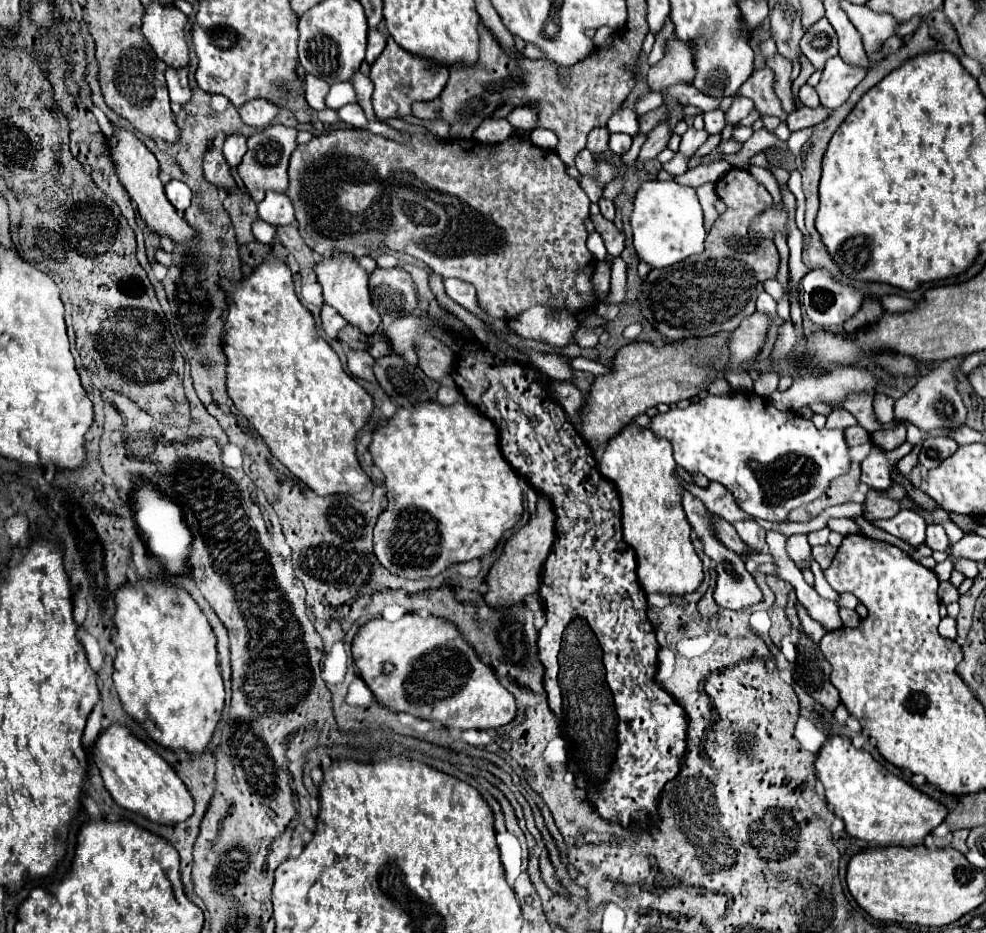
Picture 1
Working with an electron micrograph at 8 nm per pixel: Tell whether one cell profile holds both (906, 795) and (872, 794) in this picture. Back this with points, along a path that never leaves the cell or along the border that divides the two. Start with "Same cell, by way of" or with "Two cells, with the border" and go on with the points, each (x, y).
Same cell, by way of (889, 795)

